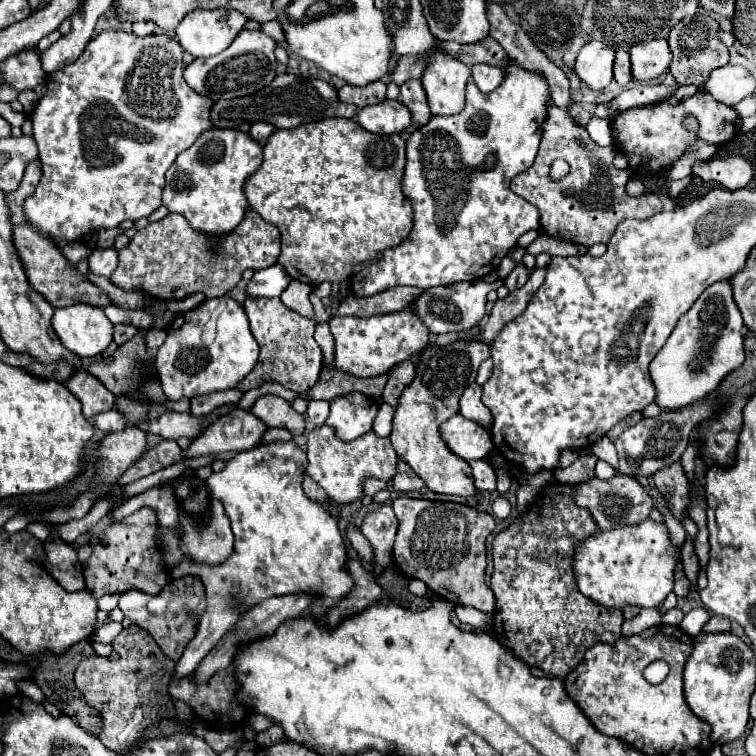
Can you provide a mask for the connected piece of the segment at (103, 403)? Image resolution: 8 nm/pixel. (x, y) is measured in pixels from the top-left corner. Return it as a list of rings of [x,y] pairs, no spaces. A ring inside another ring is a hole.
[[[75,371],[69,377],[69,387],[67,387],[83,405],[83,415],[91,421],[97,413],[113,409],[115,395],[103,387],[103,383],[85,373],[85,371]]]

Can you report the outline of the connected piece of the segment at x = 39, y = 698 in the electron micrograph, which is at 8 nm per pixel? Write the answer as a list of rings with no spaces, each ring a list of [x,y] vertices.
[[[23,683],[21,685],[21,693],[27,695],[27,697],[31,697],[31,699],[35,699],[37,703],[43,703],[45,701],[45,695],[41,693],[41,689],[35,683]]]

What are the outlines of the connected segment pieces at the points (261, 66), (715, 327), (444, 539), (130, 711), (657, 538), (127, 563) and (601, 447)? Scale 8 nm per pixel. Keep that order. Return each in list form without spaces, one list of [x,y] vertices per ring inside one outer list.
[[[243,29],[223,53],[207,59],[195,59],[191,65],[187,65],[183,77],[193,91],[197,91],[203,97],[209,97],[211,101],[253,95],[255,91],[267,87],[275,77],[277,61],[273,49],[275,41],[271,37],[267,37],[261,31]]]
[[[719,281],[707,287],[693,307],[677,321],[663,349],[649,365],[651,379],[657,387],[655,403],[661,409],[681,409],[703,399],[717,389],[721,379],[743,365],[743,319],[733,301],[731,281]]]
[[[397,497],[393,511],[399,519],[399,531],[393,547],[393,563],[407,577],[421,579],[433,593],[449,599],[453,605],[471,605],[493,613],[495,597],[485,585],[485,539],[495,529],[489,513],[451,501],[427,501]]]
[[[137,625],[125,627],[111,647],[119,653],[119,661],[109,661],[107,657],[85,659],[75,671],[75,683],[85,701],[103,715],[103,729],[99,735],[103,745],[123,751],[131,741],[143,735],[147,725],[163,717],[175,717],[175,705],[167,691],[175,663],[163,655],[151,635]]]
[[[651,519],[635,525],[635,527],[619,527],[613,531],[597,531],[589,539],[581,541],[579,547],[575,547],[575,575],[577,575],[577,587],[583,595],[593,599],[595,603],[601,603],[605,607],[623,609],[625,605],[639,605],[639,607],[651,607],[657,609],[665,597],[673,591],[673,569],[677,563],[679,553],[669,541],[669,531],[665,525],[655,523]]]
[[[149,507],[139,509],[119,523],[113,523],[101,533],[99,541],[93,545],[93,555],[85,563],[85,581],[97,599],[105,593],[123,593],[129,589],[157,595],[165,587],[169,581],[169,571],[163,567],[159,547],[155,545],[155,535],[157,517]]]
[[[603,435],[601,439],[597,439],[597,443],[593,445],[593,453],[595,453],[599,459],[607,461],[609,465],[617,467],[617,451],[615,451],[613,441],[611,441],[607,435]]]

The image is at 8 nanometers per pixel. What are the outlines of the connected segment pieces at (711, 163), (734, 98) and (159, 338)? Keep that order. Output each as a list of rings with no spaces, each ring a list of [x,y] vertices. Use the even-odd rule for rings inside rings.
[[[727,156],[693,163],[693,175],[701,177],[703,181],[716,181],[729,190],[746,187],[754,174],[753,166],[740,156]]]
[[[725,65],[709,75],[705,91],[709,91],[717,101],[733,107],[747,95],[753,95],[755,77],[745,67]]]
[[[149,329],[147,337],[145,337],[145,341],[147,341],[147,347],[149,347],[149,349],[159,349],[159,347],[163,345],[165,337],[167,337],[167,331],[157,331],[157,329]]]

